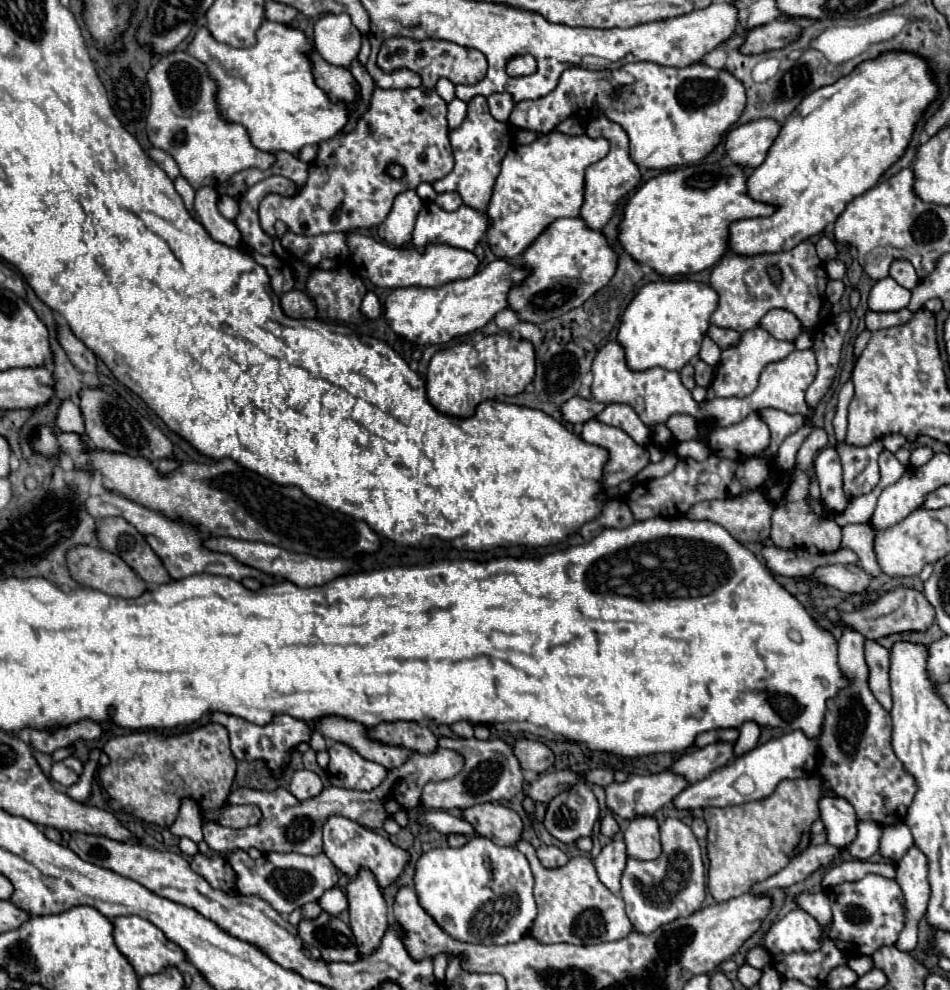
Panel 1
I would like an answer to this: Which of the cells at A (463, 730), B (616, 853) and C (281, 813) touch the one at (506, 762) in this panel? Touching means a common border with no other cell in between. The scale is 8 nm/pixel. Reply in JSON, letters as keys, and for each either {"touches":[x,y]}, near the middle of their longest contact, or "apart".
{"A":{"touches":[463,737]},"B":"apart","C":{"touches":[444,778]}}

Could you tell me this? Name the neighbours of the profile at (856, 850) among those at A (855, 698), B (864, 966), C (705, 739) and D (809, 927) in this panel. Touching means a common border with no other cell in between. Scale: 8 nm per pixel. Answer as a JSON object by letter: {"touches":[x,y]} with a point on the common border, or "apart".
{"A":{"touches":[872,821]},"B":"apart","C":"apart","D":"apart"}

